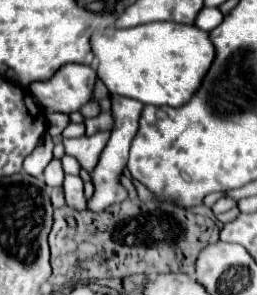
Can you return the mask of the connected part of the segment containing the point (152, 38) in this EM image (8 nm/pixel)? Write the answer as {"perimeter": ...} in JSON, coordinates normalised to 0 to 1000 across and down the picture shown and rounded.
{"perimeter":[[[584,75],[545,81],[498,102],[459,95],[397,95],[366,108],[358,122],[358,169],[366,169],[366,231],[389,258],[389,271],[420,292],[428,319],[498,325],[521,339],[545,339],[553,353],[591,359],[716,359],[778,298],[794,258],[809,251],[833,197],[840,163],[817,136],[817,115],[778,102],[770,88],[724,88],[724,81],[677,81],[677,75]]]}

